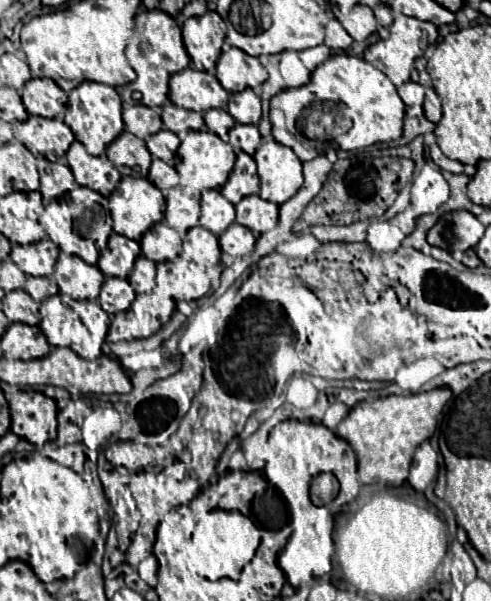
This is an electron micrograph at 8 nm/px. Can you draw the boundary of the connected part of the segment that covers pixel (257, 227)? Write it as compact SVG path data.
M259 195L243 197L243 201L235 205L235 211L237 211L237 223L251 229L255 235L273 229L279 217L279 207L271 201L261 199Z

